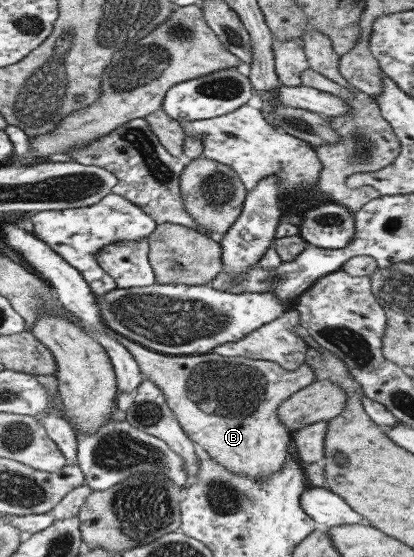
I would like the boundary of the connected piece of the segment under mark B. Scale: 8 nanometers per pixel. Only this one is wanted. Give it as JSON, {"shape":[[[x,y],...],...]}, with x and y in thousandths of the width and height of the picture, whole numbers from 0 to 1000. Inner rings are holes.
{"shape":[[[263,594],[331,648],[341,671],[377,689],[396,707],[403,729],[420,740],[447,779],[471,801],[493,808],[524,833],[563,851],[582,851],[616,862],[643,862],[674,847],[698,820],[703,772],[669,747],[669,731],[720,700],[761,686],[761,670],[732,652],[717,664],[688,664],[676,654],[652,646],[611,646],[587,639],[534,639],[531,636],[396,637],[370,632],[341,618],[295,605],[290,598]]]}

